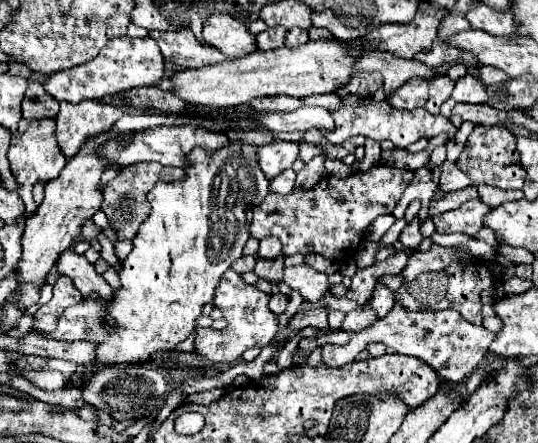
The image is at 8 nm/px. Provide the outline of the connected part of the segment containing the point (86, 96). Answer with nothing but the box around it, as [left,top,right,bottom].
[45,36,165,102]

